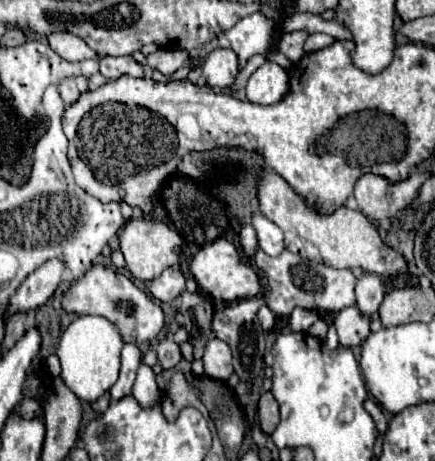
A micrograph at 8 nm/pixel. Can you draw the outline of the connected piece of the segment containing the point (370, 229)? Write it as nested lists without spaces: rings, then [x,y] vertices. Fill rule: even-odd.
[[[264,170],[260,174],[258,200],[262,214],[282,228],[286,250],[306,260],[314,260],[332,268],[362,268],[364,272],[378,276],[398,276],[408,270],[408,262],[402,252],[388,246],[378,228],[360,210],[340,206],[332,214],[322,214],[304,196],[298,196],[290,184],[286,184],[286,180],[282,180],[282,176],[272,170]]]

